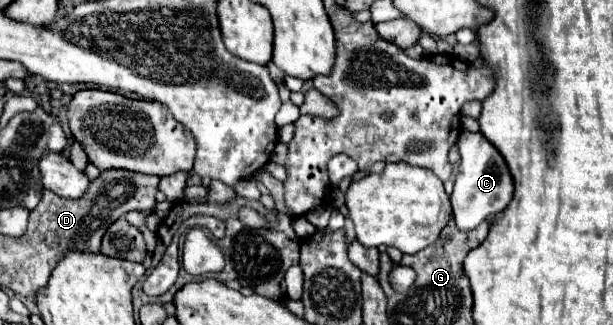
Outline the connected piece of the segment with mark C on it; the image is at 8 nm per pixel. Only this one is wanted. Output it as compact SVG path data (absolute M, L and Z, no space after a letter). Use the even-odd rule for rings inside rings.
M462 131L458 137L458 147L460 147L462 161L460 161L460 171L458 171L450 199L452 199L454 221L456 221L458 229L472 231L484 219L504 211L504 207L512 199L514 183L512 183L512 175L502 159L502 155L498 153L498 149L492 143L488 143L488 139L482 133Z

